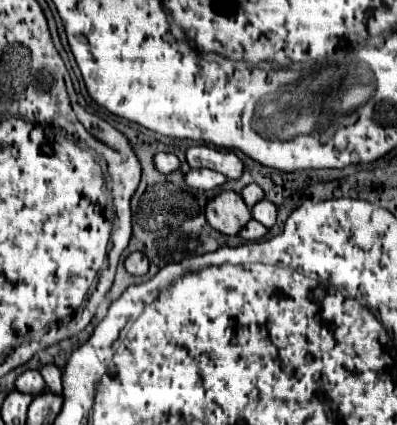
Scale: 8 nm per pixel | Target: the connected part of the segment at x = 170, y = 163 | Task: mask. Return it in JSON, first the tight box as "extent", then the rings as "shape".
{"extent":[155,153,179,173],"shape":[[[157,153],[155,155],[155,165],[159,165],[159,171],[171,173],[171,171],[179,169],[179,159],[173,153]]]}

